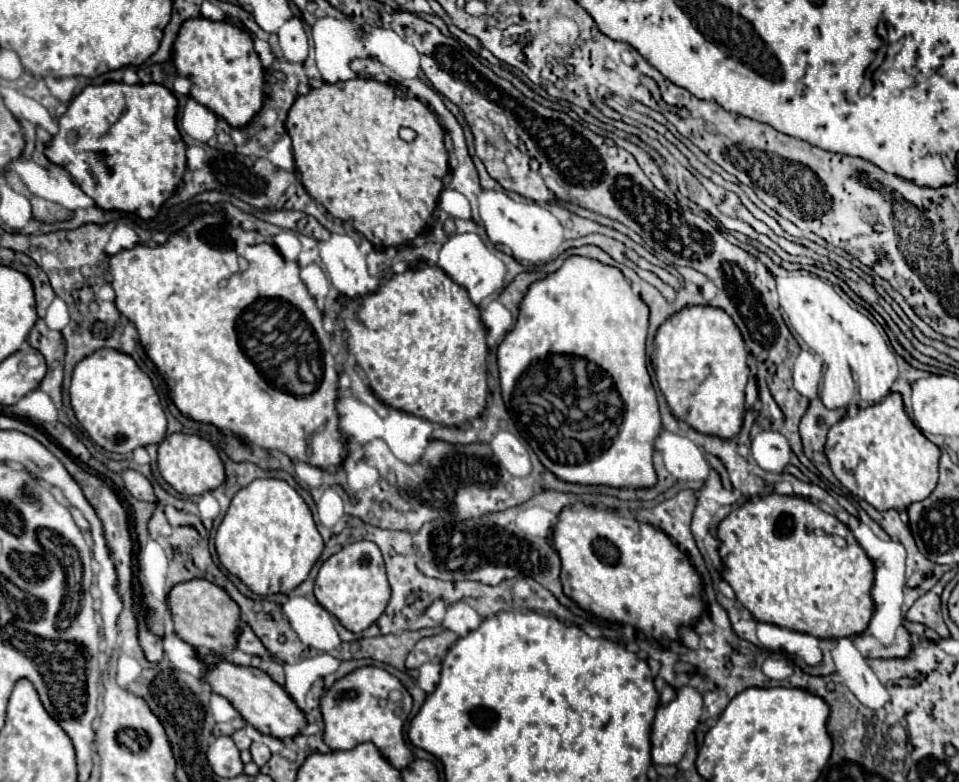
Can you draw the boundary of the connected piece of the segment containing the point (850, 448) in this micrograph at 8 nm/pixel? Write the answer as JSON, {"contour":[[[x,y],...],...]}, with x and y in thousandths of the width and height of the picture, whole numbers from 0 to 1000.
{"contour":[[[928,503],[922,513],[897,523],[891,536],[874,538],[863,551],[861,584],[872,613],[916,653],[938,653],[955,641],[964,641],[978,618],[980,574],[947,536],[936,503]]]}

